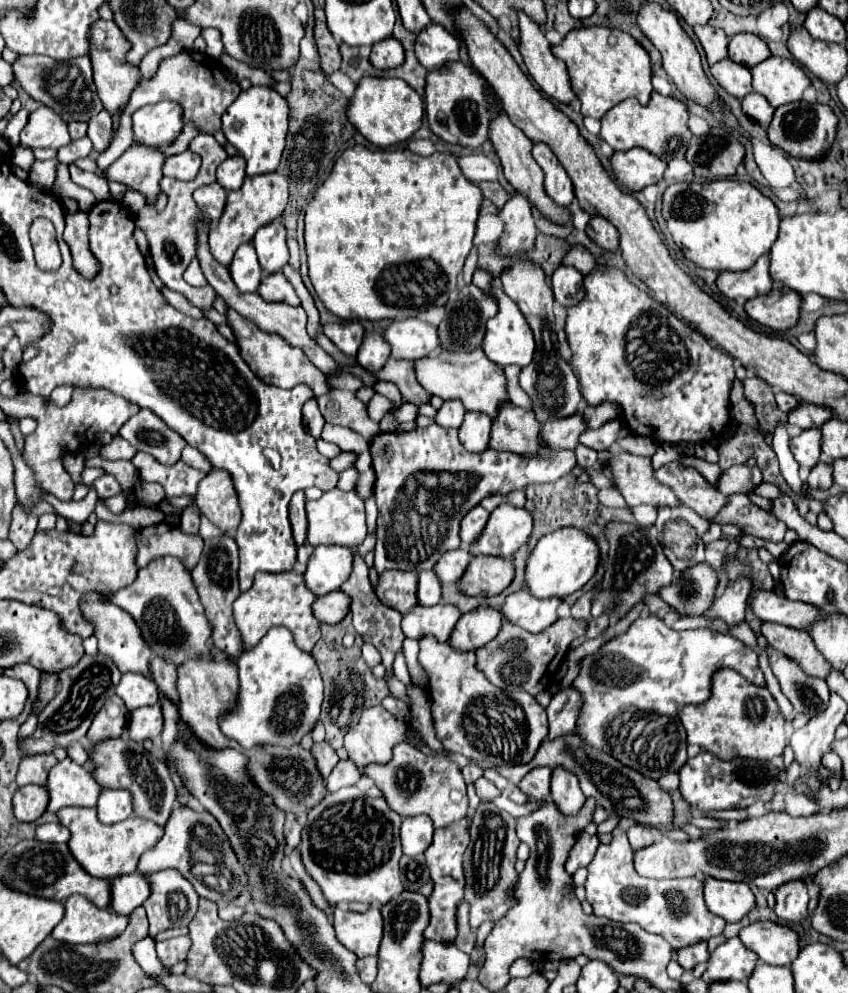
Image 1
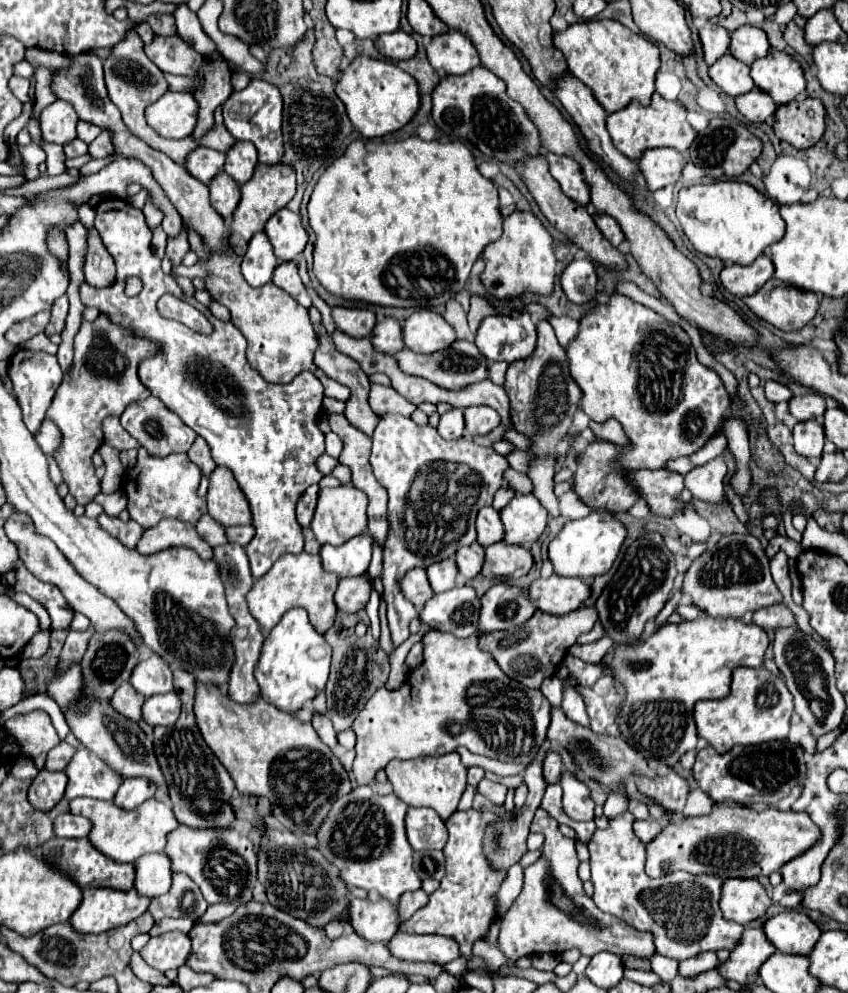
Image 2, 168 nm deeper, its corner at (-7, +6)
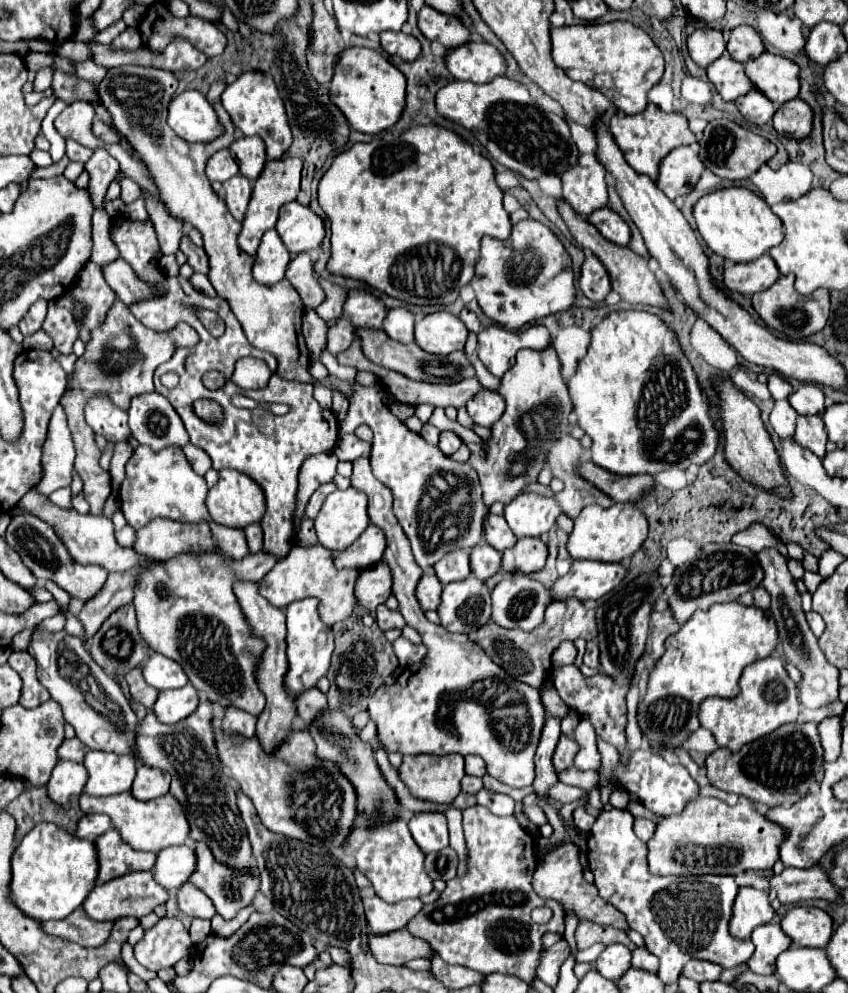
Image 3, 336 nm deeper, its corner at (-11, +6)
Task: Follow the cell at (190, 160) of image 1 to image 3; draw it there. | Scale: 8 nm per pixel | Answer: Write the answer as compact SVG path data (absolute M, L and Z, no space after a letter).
M220 149L208 159L206 175L210 181L226 181L226 179L238 175L238 163L228 149Z

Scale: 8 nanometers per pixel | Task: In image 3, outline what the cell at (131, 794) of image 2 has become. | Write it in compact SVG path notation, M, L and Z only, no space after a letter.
M138 767L138 775L132 785L132 795L140 801L156 799L160 795L166 795L170 787L170 779L166 771L152 769L152 767Z

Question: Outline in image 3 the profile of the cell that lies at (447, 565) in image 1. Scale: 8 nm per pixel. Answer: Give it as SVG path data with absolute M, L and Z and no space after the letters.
M488 545L472 547L470 567L472 567L472 573L480 581L486 581L488 577L496 575L498 569L500 569L500 561L502 561L502 553L496 551L494 547L488 547Z

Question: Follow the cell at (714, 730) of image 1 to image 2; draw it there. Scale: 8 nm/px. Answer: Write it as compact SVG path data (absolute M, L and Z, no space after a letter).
M738 667L732 675L730 693L724 699L698 701L694 707L694 719L698 735L704 737L716 751L726 753L734 745L760 745L766 741L786 739L792 711L792 695L778 675L764 667Z

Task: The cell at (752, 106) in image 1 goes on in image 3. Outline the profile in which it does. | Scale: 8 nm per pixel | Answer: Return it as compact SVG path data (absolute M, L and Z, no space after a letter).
M752 89L748 91L748 95L736 99L736 107L738 111L756 125L764 125L766 121L772 119L772 115L776 113L776 107L768 101L768 97L764 97L760 91Z

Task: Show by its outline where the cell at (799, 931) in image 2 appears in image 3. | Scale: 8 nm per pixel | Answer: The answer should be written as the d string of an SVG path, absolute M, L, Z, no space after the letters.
M794 907L782 919L784 933L800 947L824 949L832 937L832 917L816 907Z

